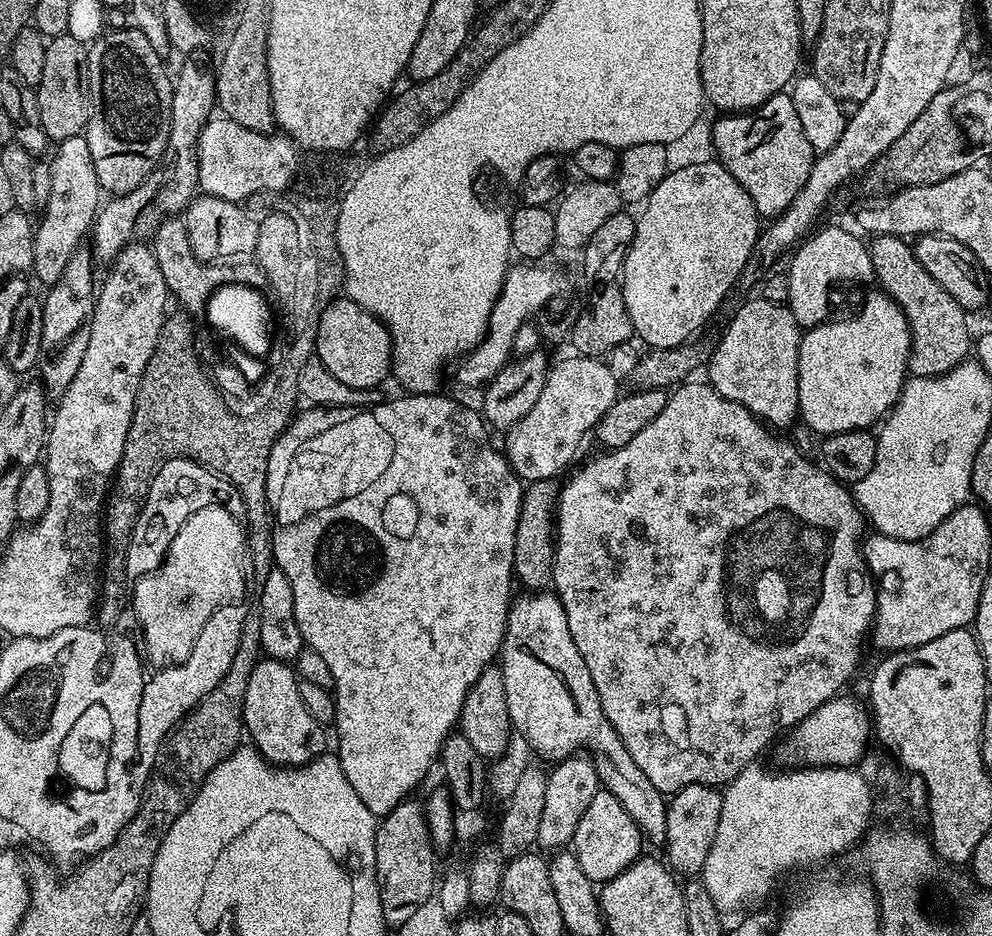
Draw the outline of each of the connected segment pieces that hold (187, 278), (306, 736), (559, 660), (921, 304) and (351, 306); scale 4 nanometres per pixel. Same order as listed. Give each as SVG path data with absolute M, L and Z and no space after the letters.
M168 217L153 232L150 242L155 260L169 293L185 307L183 308L189 315L198 318L207 311L207 302L217 288L225 284L245 284L258 291L268 301L269 305L279 305L278 294L274 292L274 286L267 280L266 274L258 263L247 262L248 264L232 264L228 262L216 264L203 264L192 250L190 250L189 232L181 217Z
M262 658L254 666L254 674L250 674L244 703L246 736L269 764L299 768L325 751L325 729L307 713L299 684L293 665L282 660Z
M540 590L535 594L524 595L528 596L517 595L508 609L508 625L504 631L504 644L500 647L498 657L498 667L502 670L502 678L506 682L506 706L512 719L513 729L519 735L520 732L524 735L525 742L538 755L545 756L546 759L552 760L551 762L559 762L565 760L568 756L577 755L581 750L587 750L590 753L591 760L596 763L596 773L600 779L603 791L614 794L614 798L618 798L618 802L622 802L626 814L630 814L630 818L634 818L634 822L640 828L645 841L649 845L663 845L664 839L666 838L666 810L668 809L668 800L666 799L665 793L660 792L658 786L651 784L650 778L646 778L646 774L642 774L642 769L638 766L638 762L634 762L634 758L630 758L630 750L626 750L622 738L618 738L618 734L610 726L610 722L602 710L602 702L598 698L598 690L594 690L594 678L590 678L590 670L586 670L586 662L582 662L582 654L578 654L578 646L574 646L574 638L570 638L570 626L566 622L566 610L562 606L562 602L556 596L555 591L552 590Z
M878 236L871 241L870 251L872 261L874 262L874 274L876 275L875 283L882 289L884 295L889 296L902 310L902 314L906 314L906 322L908 329L912 335L912 354L908 357L908 371L913 376L941 376L946 374L954 366L958 366L970 356L970 340L968 344L968 320L965 309L958 306L958 302L954 302L954 298L950 298L950 294L946 294L946 290L942 290L942 286L938 286L938 282L934 282L934 278L930 278L930 274L926 274L926 270L922 266L922 262L918 262L916 257L916 249L907 239L899 236Z
M337 298L331 300L320 315L314 356L338 382L355 388L379 389L392 370L392 335L374 314L353 300Z

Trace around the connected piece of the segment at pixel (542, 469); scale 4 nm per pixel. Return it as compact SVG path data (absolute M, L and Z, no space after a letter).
M571 355L551 365L534 409L505 435L505 456L525 483L555 479L577 454L582 438L595 429L602 414L619 397L618 380L603 359Z

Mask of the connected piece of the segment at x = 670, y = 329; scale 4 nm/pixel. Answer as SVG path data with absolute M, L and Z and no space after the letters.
M715 159L700 162L694 166L686 166L684 169L669 171L668 174L654 186L653 192L648 196L648 199L643 202L639 211L641 212L638 212L636 216L634 242L628 248L628 256L624 260L624 270L622 273L622 287L624 289L626 310L630 314L633 333L635 333L637 337L641 336L641 338L649 344L647 346L649 349L676 348L679 344L689 343L689 341L695 337L692 335L715 314L716 307L724 300L724 295L726 295L731 288L735 289L737 287L740 272L746 266L746 262L754 250L756 237L759 236L762 231L762 220L756 211L750 194L746 194L746 190L742 185L724 169L723 164L717 162Z

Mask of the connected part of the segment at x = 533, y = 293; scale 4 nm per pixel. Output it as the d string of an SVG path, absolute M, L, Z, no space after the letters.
M516 262L509 267L488 319L488 331L484 333L483 340L455 365L458 383L487 385L498 374L498 370L502 370L509 363L518 328L529 323L533 319L532 315L560 288L559 274L546 265L544 262Z

